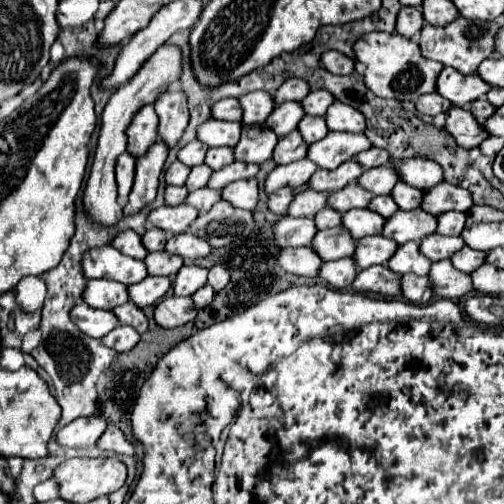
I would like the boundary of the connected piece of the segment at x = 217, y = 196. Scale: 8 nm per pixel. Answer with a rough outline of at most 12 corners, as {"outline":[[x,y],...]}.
{"outline":[[203,187],[189,193],[185,203],[207,211],[221,201],[221,189]]}

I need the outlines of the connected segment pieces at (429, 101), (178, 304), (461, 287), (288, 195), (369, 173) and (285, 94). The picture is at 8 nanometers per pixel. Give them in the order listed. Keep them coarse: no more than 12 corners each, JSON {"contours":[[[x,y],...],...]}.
{"contours":[[[439,93],[421,95],[415,103],[423,115],[447,113],[451,103]],[[165,297],[155,321],[173,329],[197,317],[191,297]],[[447,261],[431,265],[435,295],[459,299],[475,291],[471,275]],[[291,187],[271,193],[269,209],[285,215],[295,191]],[[391,165],[367,169],[357,179],[373,195],[389,195],[397,181]],[[287,79],[275,93],[275,103],[303,101],[305,79]]]}

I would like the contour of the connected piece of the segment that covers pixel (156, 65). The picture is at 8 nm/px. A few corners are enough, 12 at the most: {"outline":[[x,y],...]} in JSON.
{"outline":[[161,45],[103,109],[83,209],[113,227],[115,163],[127,127],[179,77],[181,51]]}

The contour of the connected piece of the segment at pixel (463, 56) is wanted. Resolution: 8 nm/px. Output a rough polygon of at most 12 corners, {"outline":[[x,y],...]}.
{"outline":[[497,21],[425,25],[423,57],[465,75],[495,55]]}

